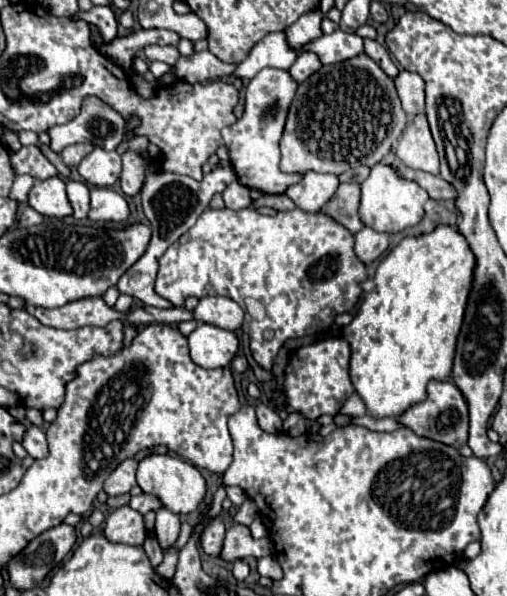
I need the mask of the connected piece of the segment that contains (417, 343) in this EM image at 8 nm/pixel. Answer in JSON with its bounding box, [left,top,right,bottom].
[344,226,476,418]

